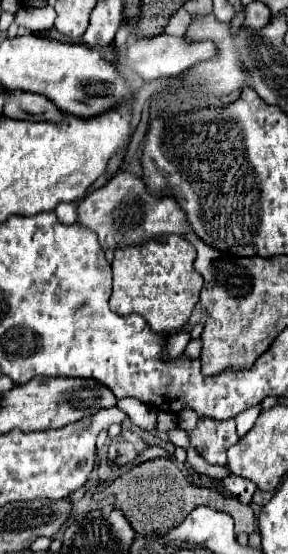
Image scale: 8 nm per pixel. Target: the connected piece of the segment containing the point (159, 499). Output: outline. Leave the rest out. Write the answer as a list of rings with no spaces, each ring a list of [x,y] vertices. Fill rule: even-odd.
[[[166,457],[134,465],[126,473],[122,473],[106,489],[106,493],[116,497],[116,503],[114,503],[116,509],[120,509],[124,513],[124,517],[130,521],[132,529],[138,535],[166,533],[174,525],[182,523],[186,519],[186,515],[192,509],[196,509],[198,505],[208,505],[212,509],[218,509],[218,511],[224,511],[224,513],[232,515],[232,519],[236,523],[236,533],[244,533],[246,531],[250,535],[256,529],[256,515],[254,515],[250,505],[242,505],[236,497],[222,495],[222,493],[218,493],[214,489],[192,485],[182,475],[182,471],[176,467],[176,463],[172,459],[166,459]]]

